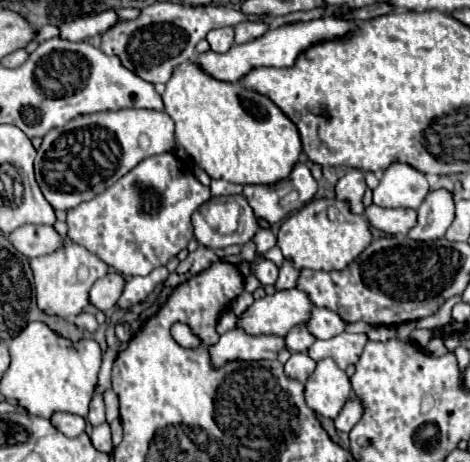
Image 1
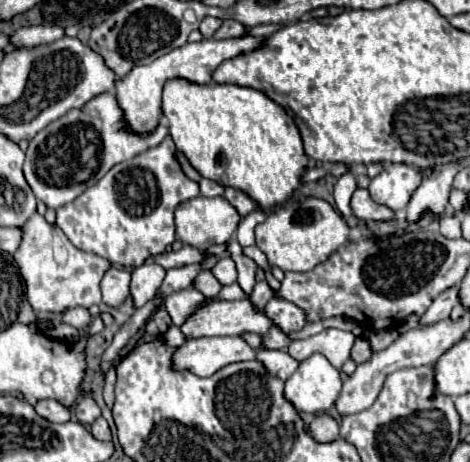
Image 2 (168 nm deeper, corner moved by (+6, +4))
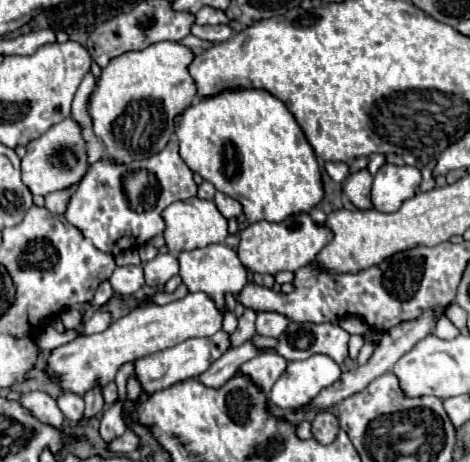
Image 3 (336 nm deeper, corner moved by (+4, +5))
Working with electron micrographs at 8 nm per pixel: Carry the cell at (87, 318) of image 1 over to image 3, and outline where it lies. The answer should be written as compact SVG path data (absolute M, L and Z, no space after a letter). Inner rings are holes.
M66 309L64 313L60 313L60 321L64 323L66 329L74 329L80 323L80 311L78 309Z

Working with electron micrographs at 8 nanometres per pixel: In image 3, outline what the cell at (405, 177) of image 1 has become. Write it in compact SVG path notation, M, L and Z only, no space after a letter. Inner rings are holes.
M384 163L372 185L372 205L380 213L394 213L400 205L416 195L416 189L422 181L422 175L416 167L410 165L390 165Z

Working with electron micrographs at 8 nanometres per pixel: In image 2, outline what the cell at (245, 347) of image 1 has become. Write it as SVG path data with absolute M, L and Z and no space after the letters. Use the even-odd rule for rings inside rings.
M202 336L182 344L174 354L176 370L190 370L196 376L212 376L226 364L254 360L256 350L242 338Z

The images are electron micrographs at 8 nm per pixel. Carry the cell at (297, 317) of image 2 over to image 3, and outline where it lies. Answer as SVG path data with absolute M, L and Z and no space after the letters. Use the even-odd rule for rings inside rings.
M258 313L256 315L256 333L266 337L280 337L288 327L288 319L280 317L280 313Z

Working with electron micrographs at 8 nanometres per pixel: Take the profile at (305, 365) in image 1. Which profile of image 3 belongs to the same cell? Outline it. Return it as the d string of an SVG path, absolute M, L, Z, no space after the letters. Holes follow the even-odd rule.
M274 351L258 353L254 359L240 365L240 373L248 375L254 381L254 385L258 385L264 393L272 389L272 385L284 373L284 369L286 369L284 357L276 355Z

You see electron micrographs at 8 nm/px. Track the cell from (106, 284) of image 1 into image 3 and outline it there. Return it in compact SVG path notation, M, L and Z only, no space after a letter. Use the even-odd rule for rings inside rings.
M130 265L130 267L116 267L110 275L110 283L116 295L128 297L134 295L144 285L144 271L142 265Z

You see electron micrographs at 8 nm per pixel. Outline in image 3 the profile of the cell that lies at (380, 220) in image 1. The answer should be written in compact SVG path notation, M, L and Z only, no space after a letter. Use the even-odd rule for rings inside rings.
M368 169L350 173L350 175L344 179L344 195L346 195L358 209L372 209L370 189L372 189L372 175L368 173Z

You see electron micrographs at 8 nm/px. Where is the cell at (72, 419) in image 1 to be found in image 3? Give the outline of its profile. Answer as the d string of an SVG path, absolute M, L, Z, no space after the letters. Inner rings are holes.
M30 391L30 393L22 393L20 397L20 405L30 411L38 421L50 425L50 427L60 427L64 421L62 411L58 409L56 401L42 391Z

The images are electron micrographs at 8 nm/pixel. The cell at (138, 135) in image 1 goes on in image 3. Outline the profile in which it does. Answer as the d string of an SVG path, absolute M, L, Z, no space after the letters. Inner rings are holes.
M70 117L52 125L52 129L48 129L42 137L26 145L26 155L22 159L22 181L32 191L32 195L48 195L78 183L86 175L86 165L84 139L80 127Z

